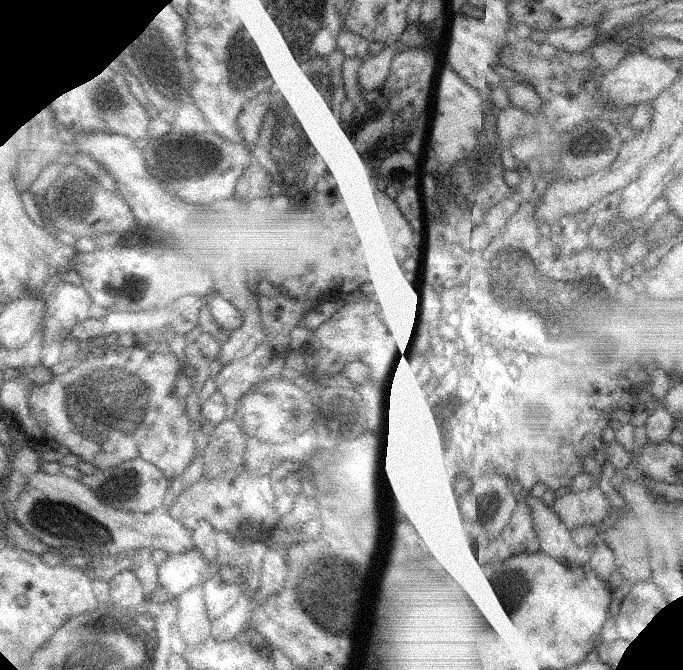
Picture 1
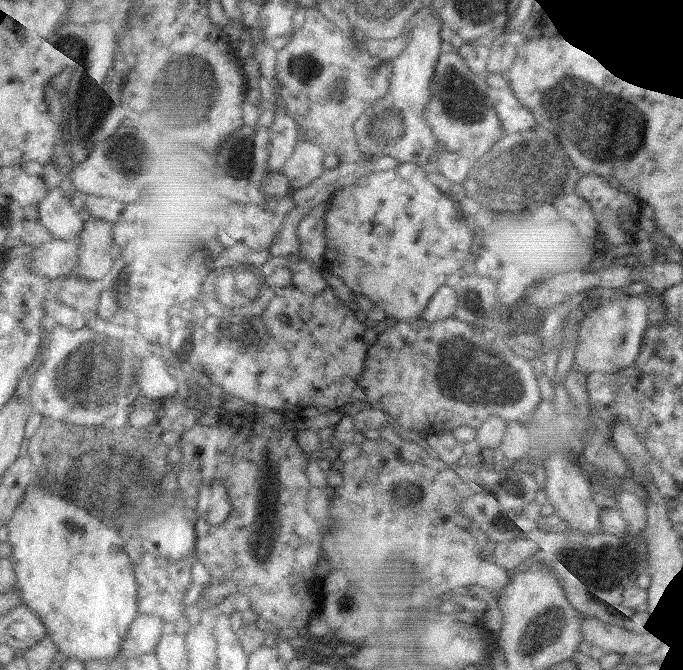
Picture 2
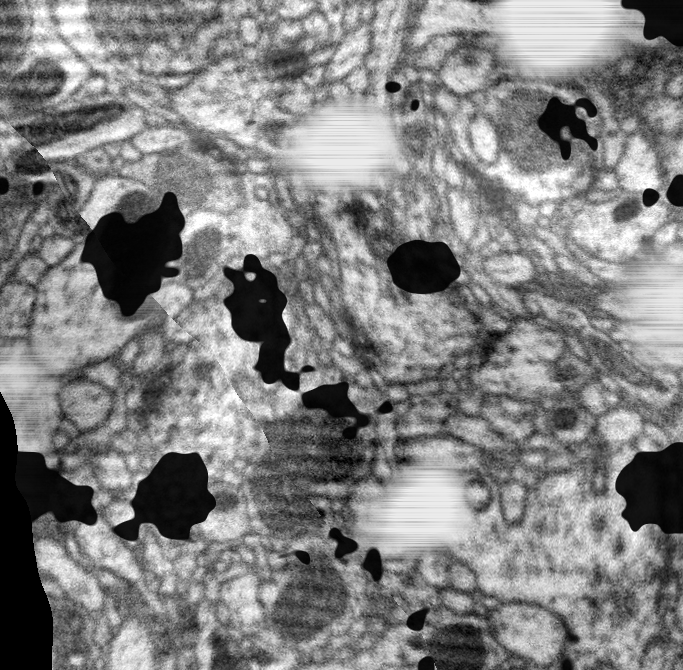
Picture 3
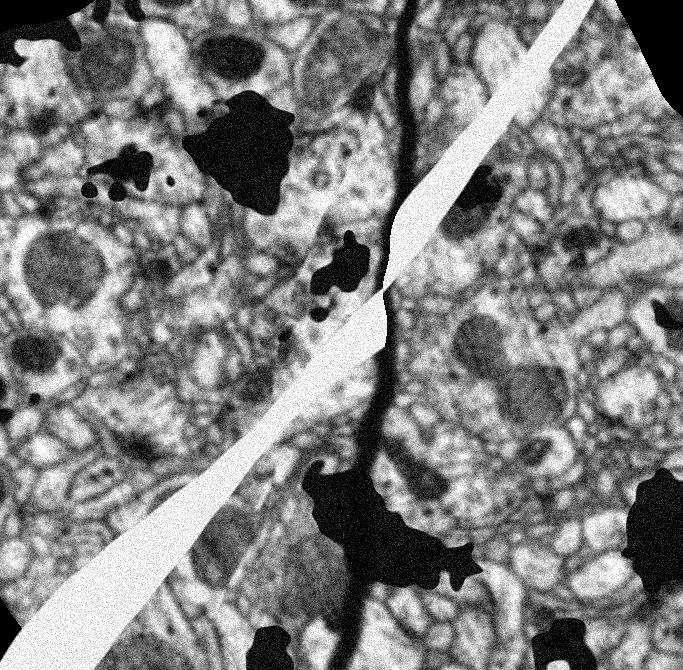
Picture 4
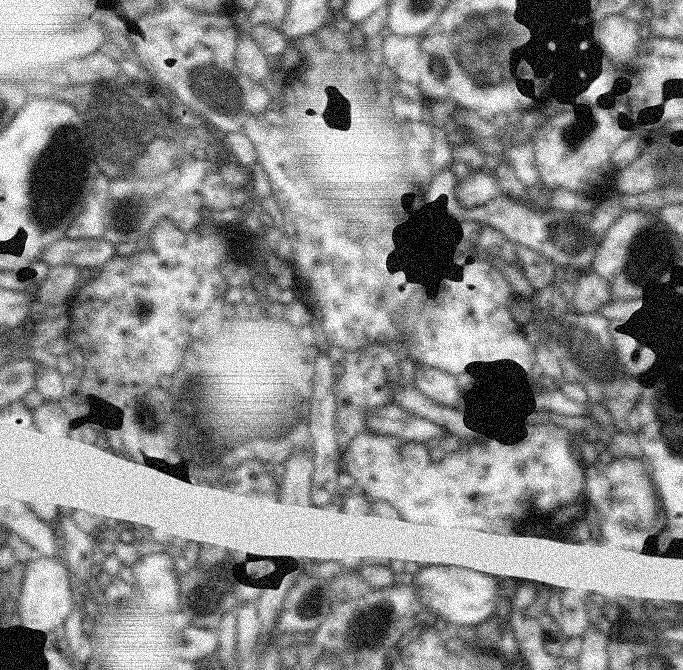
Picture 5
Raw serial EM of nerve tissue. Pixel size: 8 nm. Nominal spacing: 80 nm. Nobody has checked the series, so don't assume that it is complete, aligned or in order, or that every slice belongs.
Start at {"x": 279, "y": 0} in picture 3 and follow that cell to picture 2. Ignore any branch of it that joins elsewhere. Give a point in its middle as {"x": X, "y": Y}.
{"x": 56, "y": 257}

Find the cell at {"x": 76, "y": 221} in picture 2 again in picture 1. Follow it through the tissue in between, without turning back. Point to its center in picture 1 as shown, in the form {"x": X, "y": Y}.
{"x": 177, "y": 573}

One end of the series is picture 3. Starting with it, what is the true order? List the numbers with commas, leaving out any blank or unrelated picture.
3, 5, 1, 4, 2

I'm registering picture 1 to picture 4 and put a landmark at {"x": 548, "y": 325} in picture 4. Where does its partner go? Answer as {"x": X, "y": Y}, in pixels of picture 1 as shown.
{"x": 572, "y": 239}

